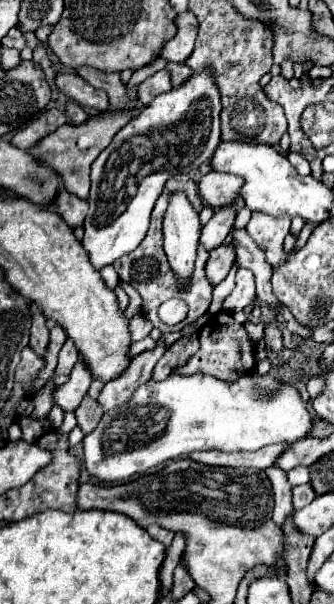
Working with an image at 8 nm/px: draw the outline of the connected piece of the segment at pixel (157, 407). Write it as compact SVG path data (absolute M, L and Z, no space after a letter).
M170 374L166 380L162 382L156 382L156 380L148 380L146 384L142 384L134 396L124 402L122 406L114 408L114 410L108 410L104 412L100 424L96 426L96 430L92 434L88 434L84 438L84 462L86 462L86 470L90 472L90 476L98 478L100 482L104 484L116 484L116 482L124 482L128 480L132 474L144 474L146 470L154 468L154 466L160 466L168 460L176 460L176 458L182 458L182 456L188 456L196 450L222 450L222 452L236 452L236 450L258 450L262 446L268 446L268 444L280 444L280 442L286 442L286 444L292 444L292 442L298 442L302 438L306 438L312 430L312 416L308 412L308 408L304 406L298 390L294 384L286 384L282 378L276 378L274 374L266 374L266 376L258 376L258 374L248 374L246 378L238 378L238 382L222 382L214 376L206 376L206 374L192 374L192 376L182 376L182 374Z

